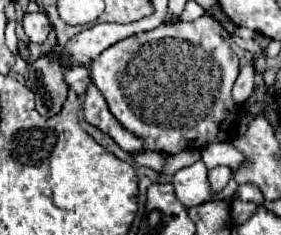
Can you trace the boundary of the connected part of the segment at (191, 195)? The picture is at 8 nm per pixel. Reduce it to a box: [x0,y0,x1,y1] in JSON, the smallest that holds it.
[173,160,213,208]

